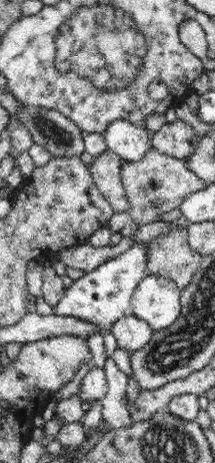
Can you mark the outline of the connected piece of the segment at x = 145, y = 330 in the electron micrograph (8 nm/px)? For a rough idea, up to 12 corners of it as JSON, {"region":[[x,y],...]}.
{"region":[[130,314],[114,322],[118,348],[132,354],[152,340],[154,328]]}

